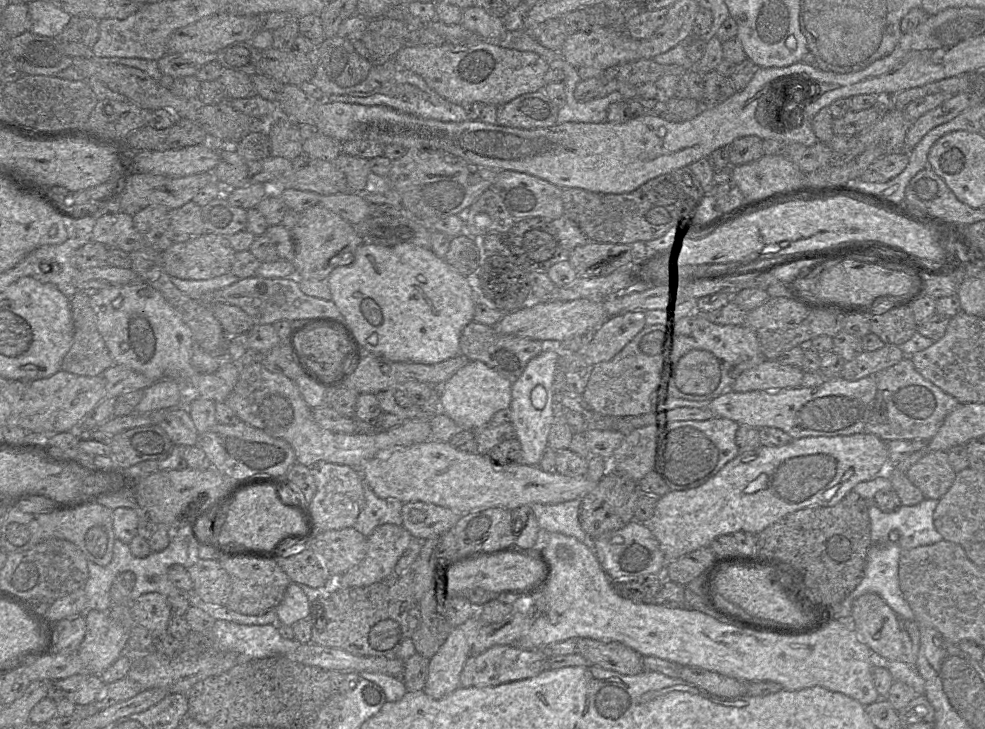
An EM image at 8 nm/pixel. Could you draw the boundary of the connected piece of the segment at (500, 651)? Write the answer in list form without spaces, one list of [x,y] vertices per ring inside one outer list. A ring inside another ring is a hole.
[[[495,645],[468,658],[460,675],[459,687],[491,687],[530,678],[546,670],[548,658],[537,649],[522,649],[513,645]]]

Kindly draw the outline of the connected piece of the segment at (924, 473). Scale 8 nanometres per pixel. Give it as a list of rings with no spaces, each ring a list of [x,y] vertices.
[[[945,451],[927,453],[906,472],[909,481],[922,492],[925,499],[935,500],[948,492],[956,474]]]

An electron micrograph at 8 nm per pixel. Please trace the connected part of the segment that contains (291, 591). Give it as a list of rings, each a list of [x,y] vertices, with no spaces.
[[[290,583],[280,604],[275,608],[278,623],[292,626],[301,619],[308,618],[311,603],[297,583]]]

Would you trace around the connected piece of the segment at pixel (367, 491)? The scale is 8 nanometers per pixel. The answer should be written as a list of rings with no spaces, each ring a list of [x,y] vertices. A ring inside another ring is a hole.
[[[364,482],[364,506],[353,528],[368,537],[382,524],[402,525],[403,502],[394,498],[381,498]]]

